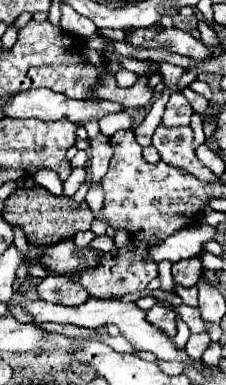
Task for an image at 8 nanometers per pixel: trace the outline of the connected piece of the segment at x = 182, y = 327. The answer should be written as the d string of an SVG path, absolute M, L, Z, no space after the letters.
M176 317L176 321L178 321L178 333L176 333L176 337L174 337L174 343L176 343L178 349L182 349L182 347L186 345L188 337L190 337L190 329L188 329L186 323L180 321L180 317Z

